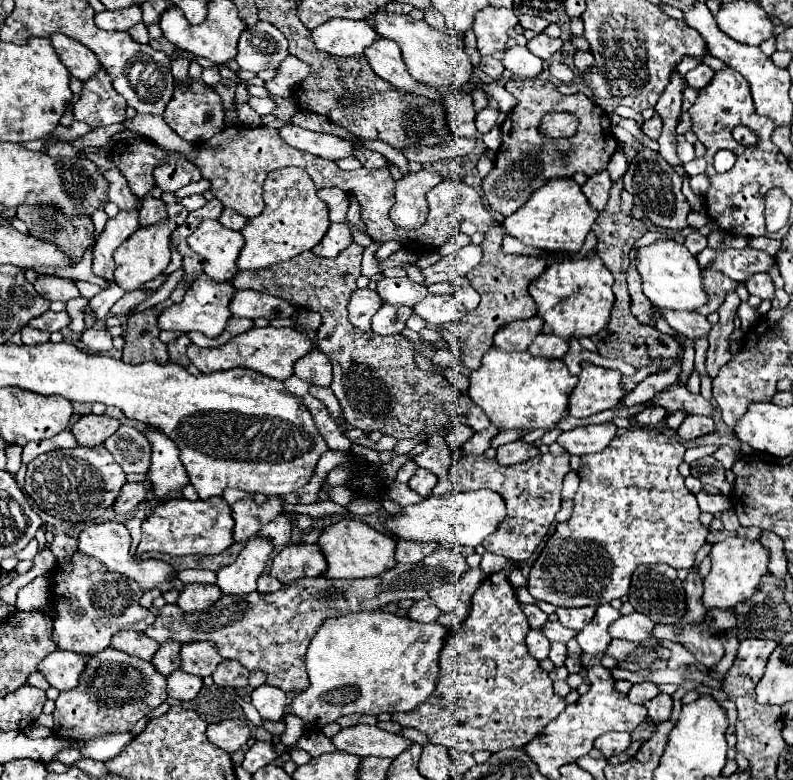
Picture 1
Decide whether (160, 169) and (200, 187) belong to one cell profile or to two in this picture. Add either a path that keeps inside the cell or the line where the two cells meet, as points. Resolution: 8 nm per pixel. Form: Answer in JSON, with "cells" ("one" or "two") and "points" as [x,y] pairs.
{"cells":"two","points":[[174,193],[177,192],[177,190],[191,183],[199,182],[202,178]]}

